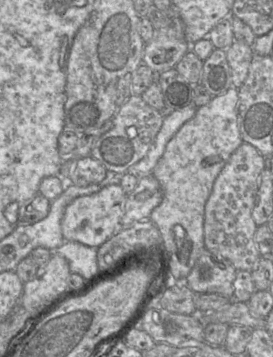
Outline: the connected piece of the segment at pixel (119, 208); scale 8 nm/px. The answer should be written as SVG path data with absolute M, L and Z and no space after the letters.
M110 184L97 193L75 198L65 208L61 221L64 240L79 242L92 248L101 246L120 228L126 196L119 184Z

